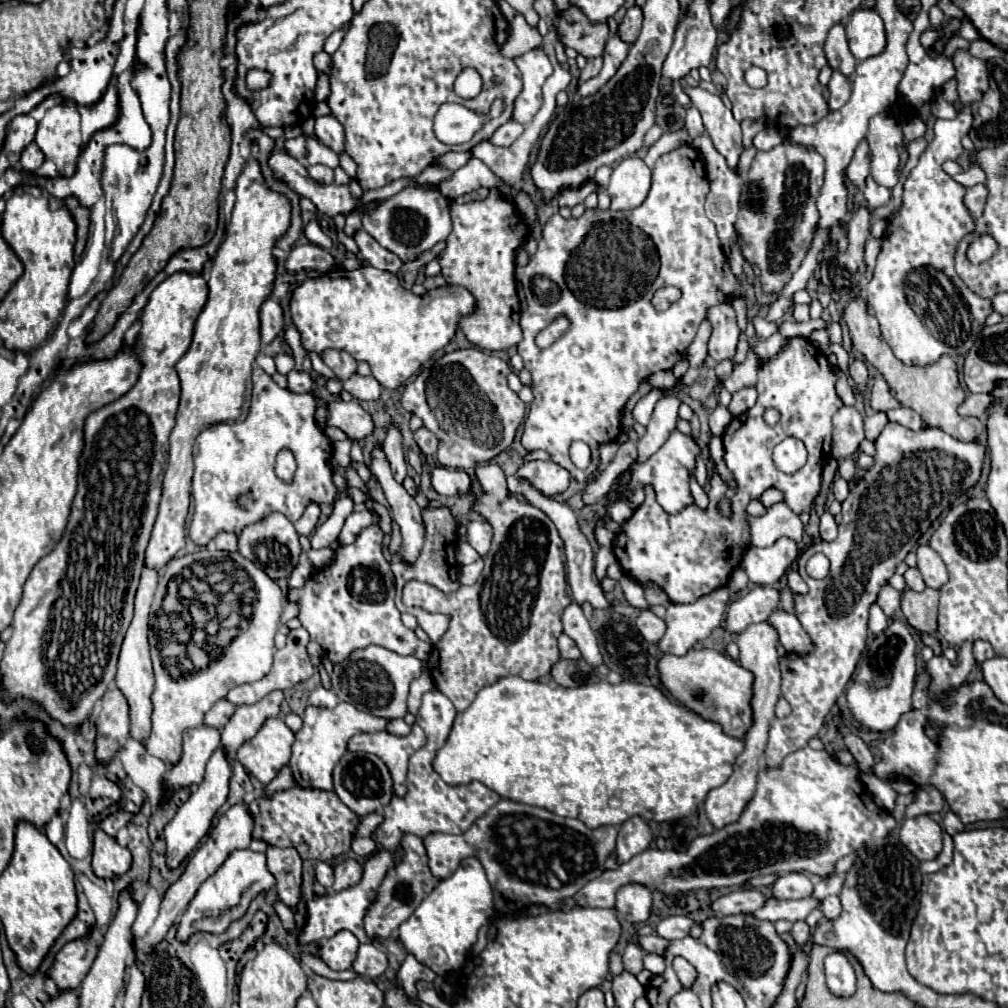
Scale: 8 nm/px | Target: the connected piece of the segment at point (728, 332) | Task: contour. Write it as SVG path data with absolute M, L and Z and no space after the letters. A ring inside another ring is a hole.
M730 302L712 306L708 310L708 320L712 322L712 336L708 340L708 354L716 360L732 360L736 354L736 344L740 330L736 326L736 314Z

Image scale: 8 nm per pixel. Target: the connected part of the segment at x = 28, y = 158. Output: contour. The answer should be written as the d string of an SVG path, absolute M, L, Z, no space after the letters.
M32 142L24 152L22 152L22 158L20 158L20 166L24 172L28 174L34 174L44 162L44 156L40 156L40 148L36 148L36 144Z

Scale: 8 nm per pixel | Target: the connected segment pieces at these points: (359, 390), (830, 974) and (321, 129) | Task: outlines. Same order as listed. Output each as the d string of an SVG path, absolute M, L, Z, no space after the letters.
M354 374L350 380L346 380L346 382L342 382L342 386L344 386L344 390L346 392L350 392L356 400L378 400L380 398L380 392L382 392L382 386L378 384L378 380L374 378L374 376L368 376L368 378L364 378L364 376L358 376L358 374Z
M842 952L826 956L826 986L834 996L852 996L856 992L856 974Z
M320 116L314 124L314 136L320 144L328 146L336 154L344 152L344 128L334 116Z

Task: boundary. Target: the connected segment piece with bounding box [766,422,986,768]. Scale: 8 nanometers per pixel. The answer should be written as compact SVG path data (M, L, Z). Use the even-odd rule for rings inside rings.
M896 422L886 424L882 434L876 438L874 446L876 446L876 452L872 456L874 464L864 474L864 482L866 482L864 492L858 498L842 502L842 524L838 526L838 538L830 544L812 544L798 558L798 572L808 584L810 592L806 596L794 598L794 614L804 626L804 630L810 634L816 648L808 656L788 654L786 658L780 660L782 696L792 706L792 712L784 720L770 724L770 738L766 746L768 768L778 768L788 754L804 748L808 740L818 734L826 714L834 708L838 696L844 692L856 668L856 662L866 646L868 610L876 602L880 588L888 584L888 580L896 572L896 566L906 558L906 554L916 550L918 538L932 526L932 522L940 516L940 512L948 508L958 496L966 494L966 490L970 490L978 482L984 466L984 456L986 456L986 446L982 446L980 442L962 442L936 428L914 432ZM816 552L826 554L830 560L828 578L814 580L804 570L808 558Z

